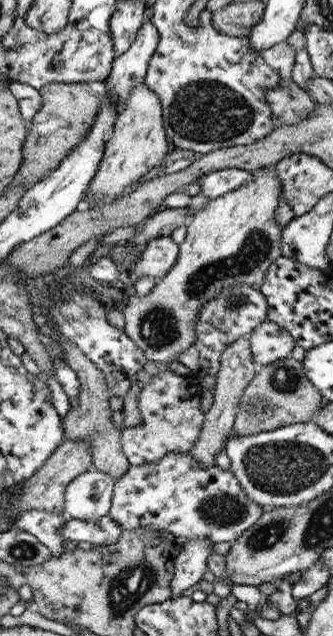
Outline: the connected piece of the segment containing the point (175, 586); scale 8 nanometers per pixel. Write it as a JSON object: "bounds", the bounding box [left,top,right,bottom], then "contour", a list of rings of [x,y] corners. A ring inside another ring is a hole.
{"bounds":[170,538,215,598],"contour":[[[199,538],[183,542],[183,549],[175,558],[174,576],[170,581],[171,598],[183,596],[182,592],[194,586],[208,570],[206,563],[215,542],[209,538]]]}

